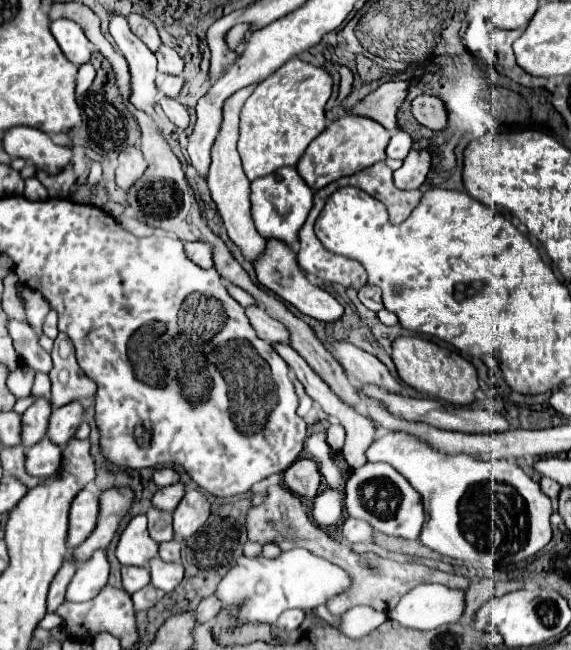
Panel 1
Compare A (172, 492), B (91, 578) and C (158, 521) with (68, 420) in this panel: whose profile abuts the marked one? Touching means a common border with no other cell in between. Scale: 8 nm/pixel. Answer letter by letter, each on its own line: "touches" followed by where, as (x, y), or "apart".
A: apart
B: apart
C: apart

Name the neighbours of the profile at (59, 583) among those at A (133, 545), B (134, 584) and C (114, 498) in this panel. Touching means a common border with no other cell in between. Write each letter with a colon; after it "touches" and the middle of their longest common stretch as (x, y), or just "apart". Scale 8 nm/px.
A: apart
B: apart
C: touches (75, 558)

